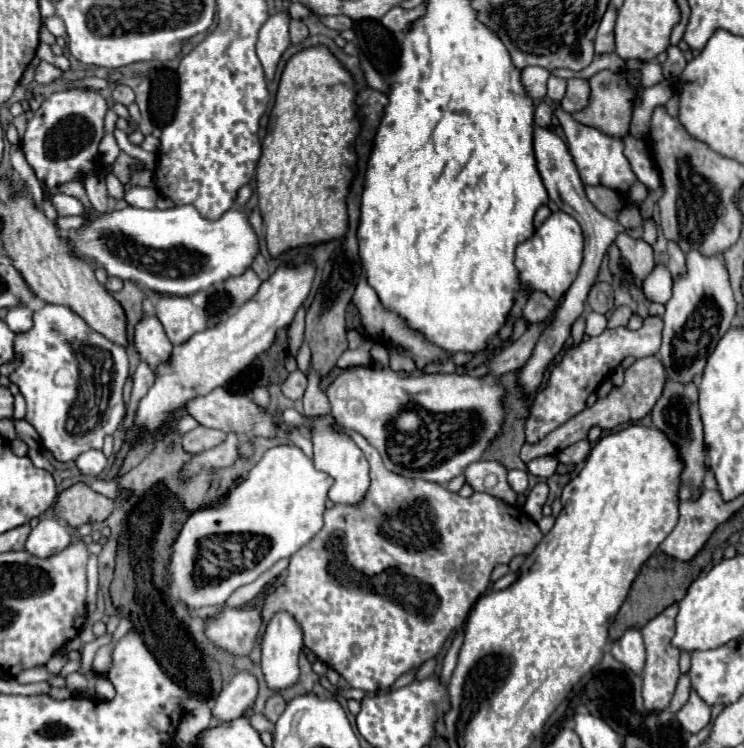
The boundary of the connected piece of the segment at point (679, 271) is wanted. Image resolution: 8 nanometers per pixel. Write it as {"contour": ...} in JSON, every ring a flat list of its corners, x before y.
{"contour":[[669,242,669,272,671,276,677,280,681,276,685,276,687,272,687,264,685,264,685,254,681,252,681,248,673,242]]}

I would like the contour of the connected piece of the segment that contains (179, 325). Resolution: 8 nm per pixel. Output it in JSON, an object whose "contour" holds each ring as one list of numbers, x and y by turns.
{"contour":[[161,296,155,302,155,316,163,324,165,334,173,344,183,344,195,332,201,332,207,328,205,312,193,306,189,298]]}

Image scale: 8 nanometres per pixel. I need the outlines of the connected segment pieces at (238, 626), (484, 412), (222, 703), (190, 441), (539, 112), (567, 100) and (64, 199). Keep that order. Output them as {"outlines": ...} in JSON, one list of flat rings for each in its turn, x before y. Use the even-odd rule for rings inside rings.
{"outlines":[[[225,606,205,620,205,638,217,650,227,650,233,656,247,656,255,644,261,624,261,608,231,608]],[[367,366,345,370,327,388,335,422,365,436,379,450,385,468,437,484,447,484,481,458,485,446,501,428,503,394,505,390,493,376,473,378,453,372,403,378,391,368,373,370],[429,410,431,438,425,424]],[[247,672,235,674,233,680,221,690,213,706,213,716,219,720,219,724,233,722,245,714,245,710,255,702,255,696,257,696,255,676]],[[201,428,201,430,191,430,183,436,183,448,191,454,199,454,203,450,209,450,225,440,225,432,213,430,213,428]],[[541,102,541,104,535,108,535,124,547,128,547,126,551,124,551,116,553,116,553,108,551,108,547,102]],[[571,78,567,80,567,94,561,100,561,106,565,112,577,112,581,108,585,108,589,100,589,84,585,78]],[[53,194,51,202,53,202,59,216,73,216,73,214,83,214,85,212,83,204,77,198,67,196,67,194]]]}

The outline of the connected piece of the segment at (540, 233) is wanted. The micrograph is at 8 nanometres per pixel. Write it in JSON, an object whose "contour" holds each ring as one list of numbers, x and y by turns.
{"contour":[[561,210,553,212,535,230,535,234,523,244,519,244,515,250,515,266,519,270,519,280,523,288,527,286,529,290,543,290,551,298,561,300,561,296,569,290,571,282,579,272,579,266,583,260,583,242,585,242,585,236,579,222]]}

